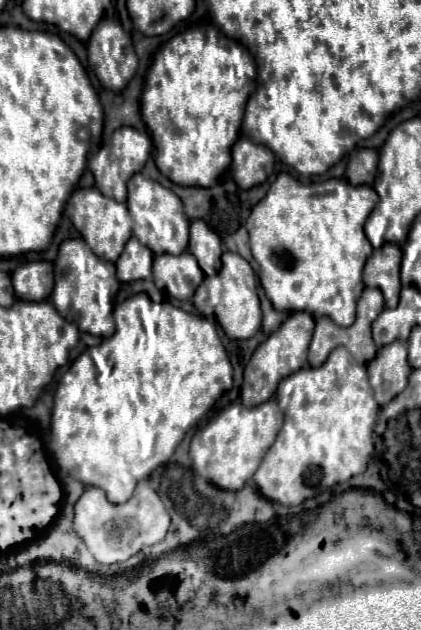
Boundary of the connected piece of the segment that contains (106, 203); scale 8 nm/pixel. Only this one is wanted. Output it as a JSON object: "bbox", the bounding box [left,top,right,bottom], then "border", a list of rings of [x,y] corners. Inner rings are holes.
{"bbox":[67,187,131,261],"border":[[[89,187],[89,189],[75,189],[73,195],[67,201],[67,209],[73,209],[71,211],[71,221],[73,221],[75,229],[83,235],[85,243],[89,243],[93,253],[101,259],[117,261],[125,243],[131,237],[131,217],[129,217],[127,205],[119,203],[111,197],[105,197],[95,187]]]}

